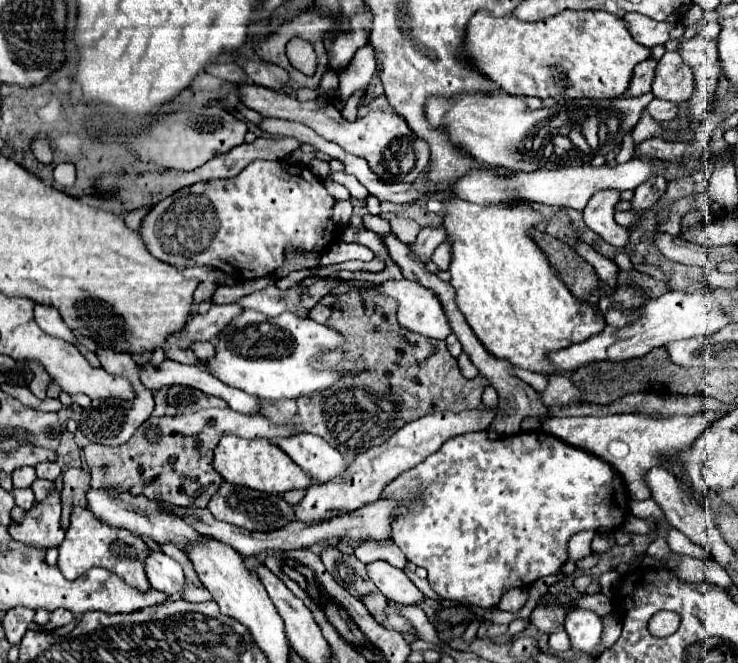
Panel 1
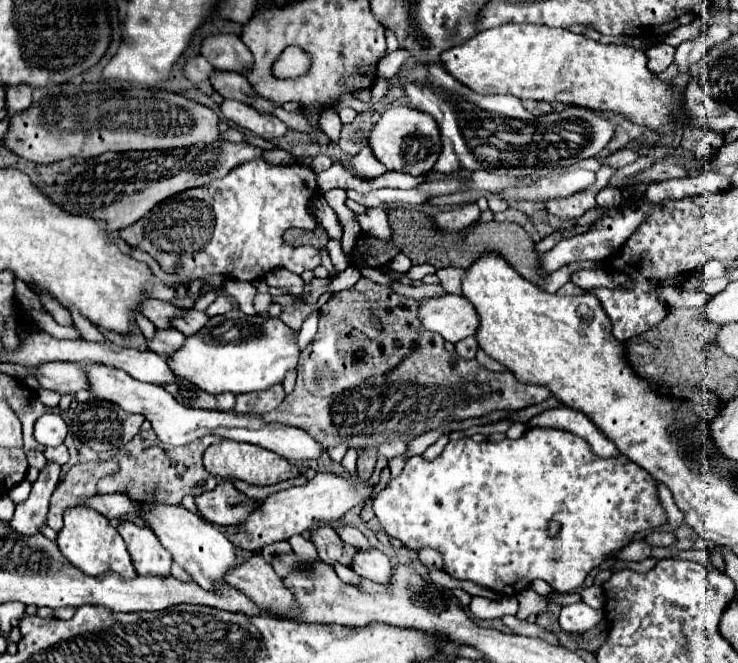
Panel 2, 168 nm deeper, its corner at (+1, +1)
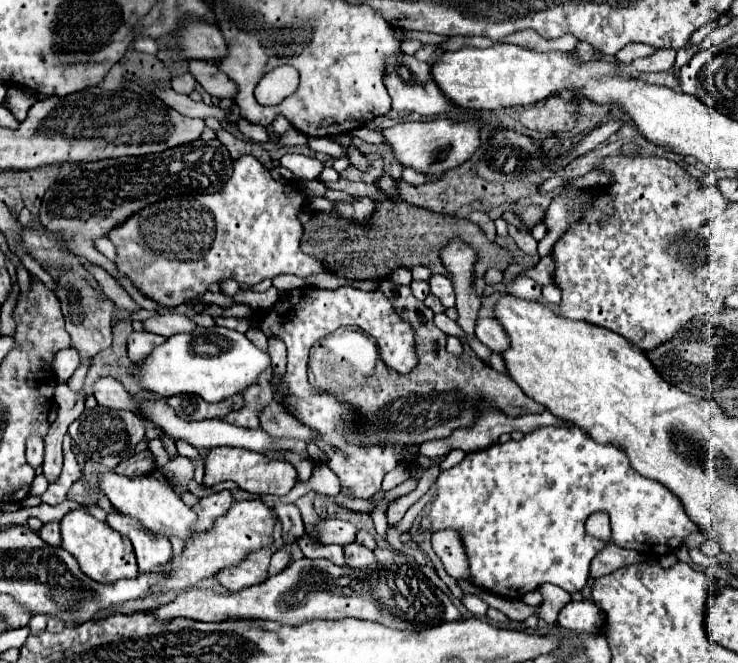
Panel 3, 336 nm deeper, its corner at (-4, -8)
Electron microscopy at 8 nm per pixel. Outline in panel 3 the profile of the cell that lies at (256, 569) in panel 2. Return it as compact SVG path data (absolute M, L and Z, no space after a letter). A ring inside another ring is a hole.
M279 523L279 529L275 529L275 545L271 549L263 549L263 553L251 553L251 557L247 557L247 561L243 561L243 565L237 565L231 569L221 569L221 573L217 573L221 585L227 591L239 591L243 587L251 587L251 585L259 585L263 581L267 581L269 557L279 545L281 545L281 523Z

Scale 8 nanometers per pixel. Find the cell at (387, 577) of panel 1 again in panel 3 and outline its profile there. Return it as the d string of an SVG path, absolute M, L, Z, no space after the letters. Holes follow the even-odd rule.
M351 543L351 545L343 547L343 551L345 551L345 561L351 569L365 569L369 565L375 565L375 555L367 547Z

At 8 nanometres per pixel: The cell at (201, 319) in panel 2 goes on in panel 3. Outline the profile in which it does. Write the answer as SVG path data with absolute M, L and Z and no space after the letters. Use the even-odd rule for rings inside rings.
M161 313L161 315L155 315L147 321L143 321L145 329L149 333L157 333L157 335L163 335L163 337L171 337L171 335L177 335L177 333L193 333L197 323L187 317L187 315L177 315L177 313Z

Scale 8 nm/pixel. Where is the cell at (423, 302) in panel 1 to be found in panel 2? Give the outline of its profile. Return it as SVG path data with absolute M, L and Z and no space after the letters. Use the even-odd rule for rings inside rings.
M446 294L420 302L420 320L426 330L440 334L448 342L458 342L478 332L478 312L462 296Z

